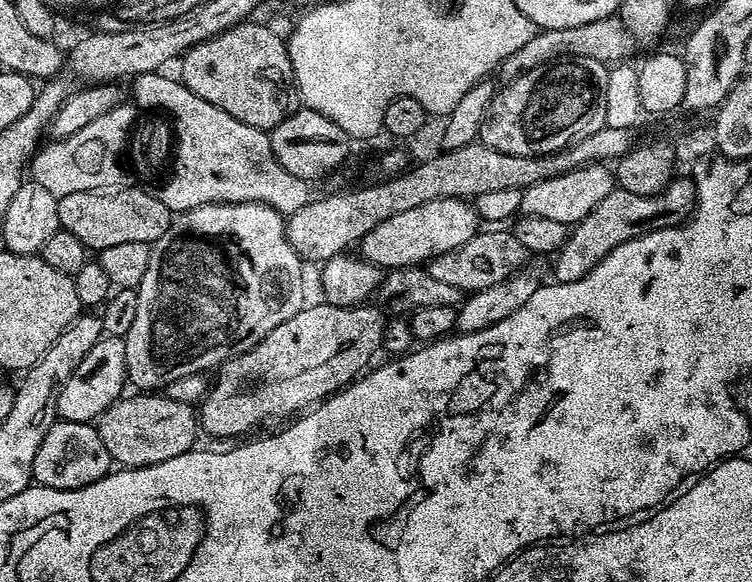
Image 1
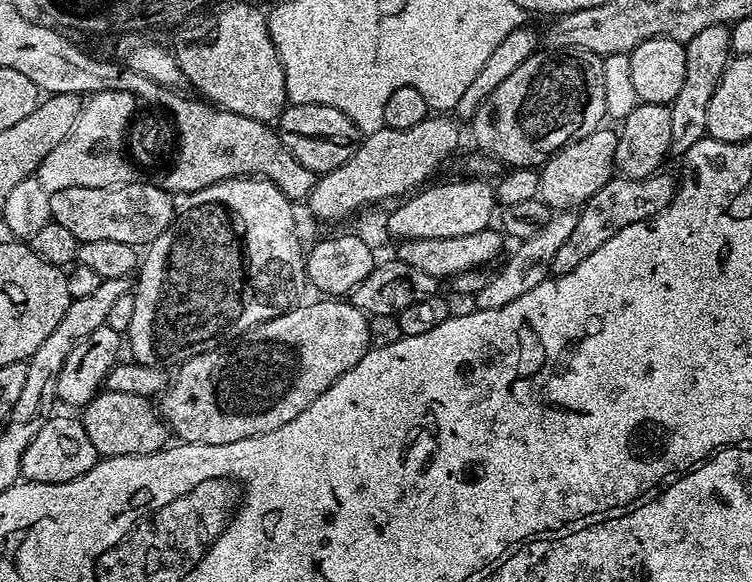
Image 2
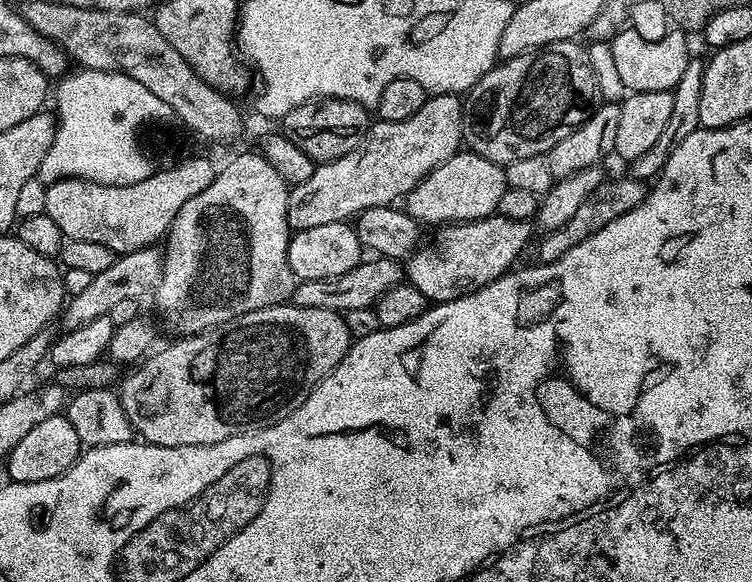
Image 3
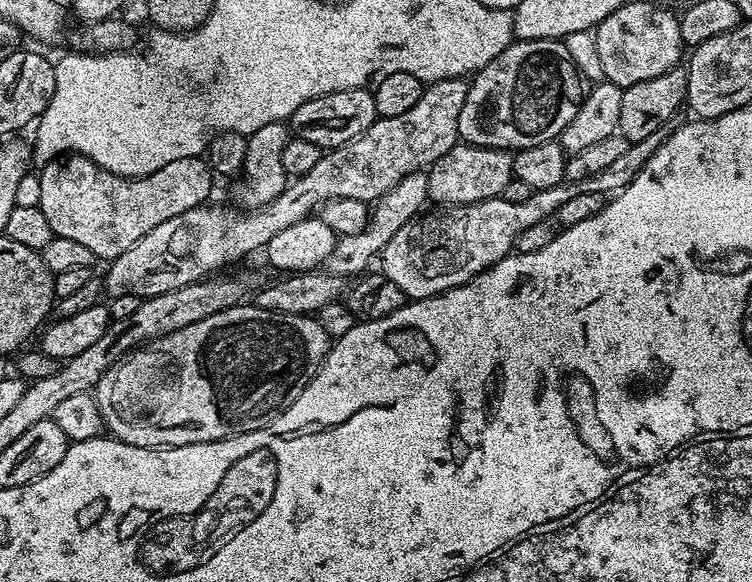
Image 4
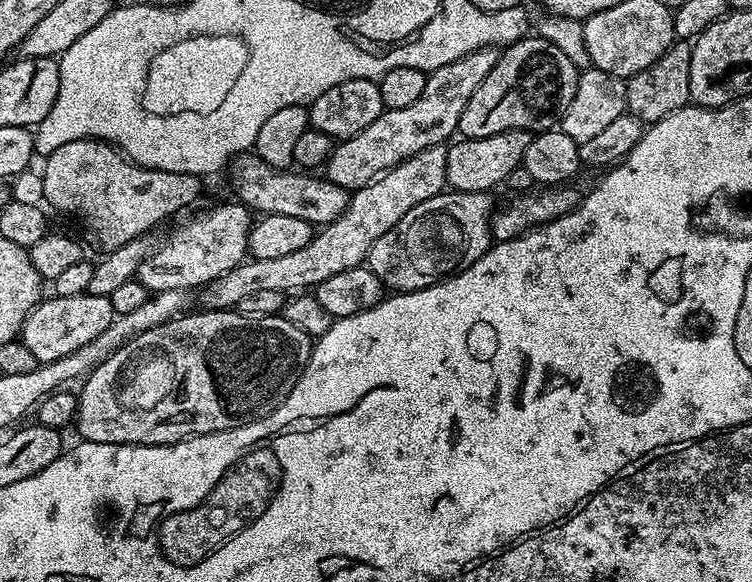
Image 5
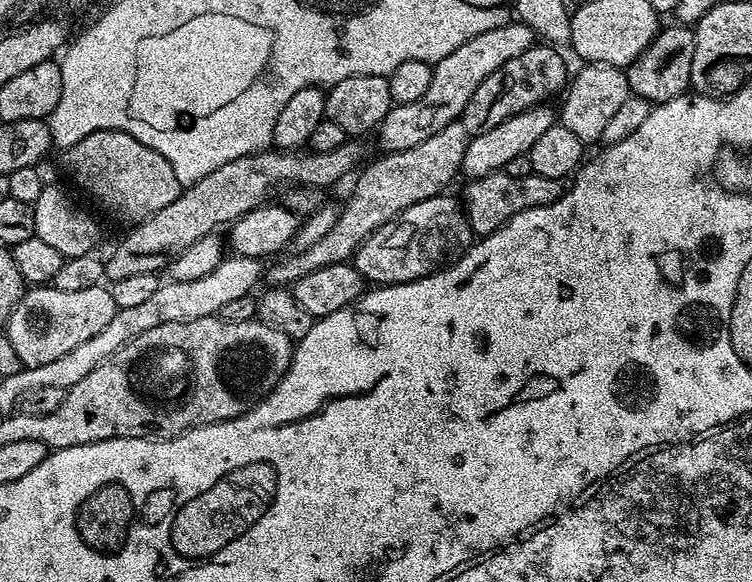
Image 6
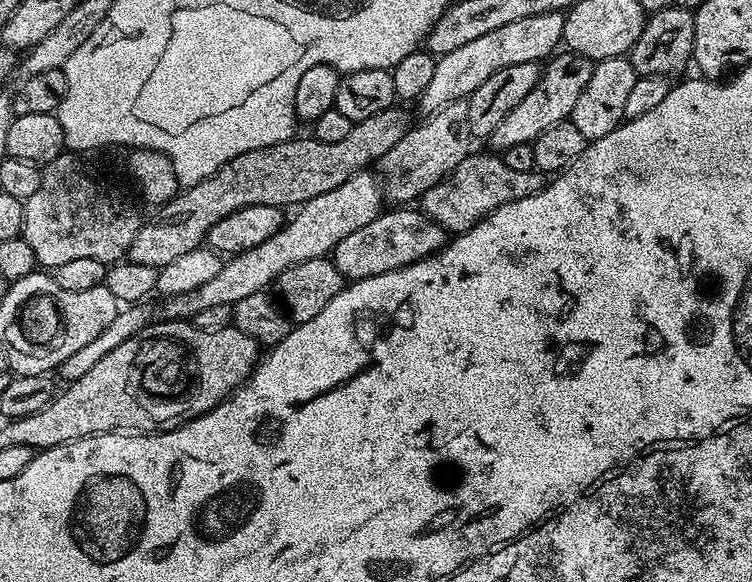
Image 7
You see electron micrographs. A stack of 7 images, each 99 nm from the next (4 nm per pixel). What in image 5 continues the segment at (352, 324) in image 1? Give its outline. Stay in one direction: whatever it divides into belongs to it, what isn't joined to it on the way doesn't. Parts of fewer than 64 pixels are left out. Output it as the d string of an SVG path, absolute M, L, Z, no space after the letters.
M237 310L199 311L175 316L162 326L138 334L83 377L81 388L78 388L74 421L81 441L90 444L177 444L190 436L225 432L261 420L283 404L308 364L313 337L298 330L294 322L286 322L282 314L244 316Z

